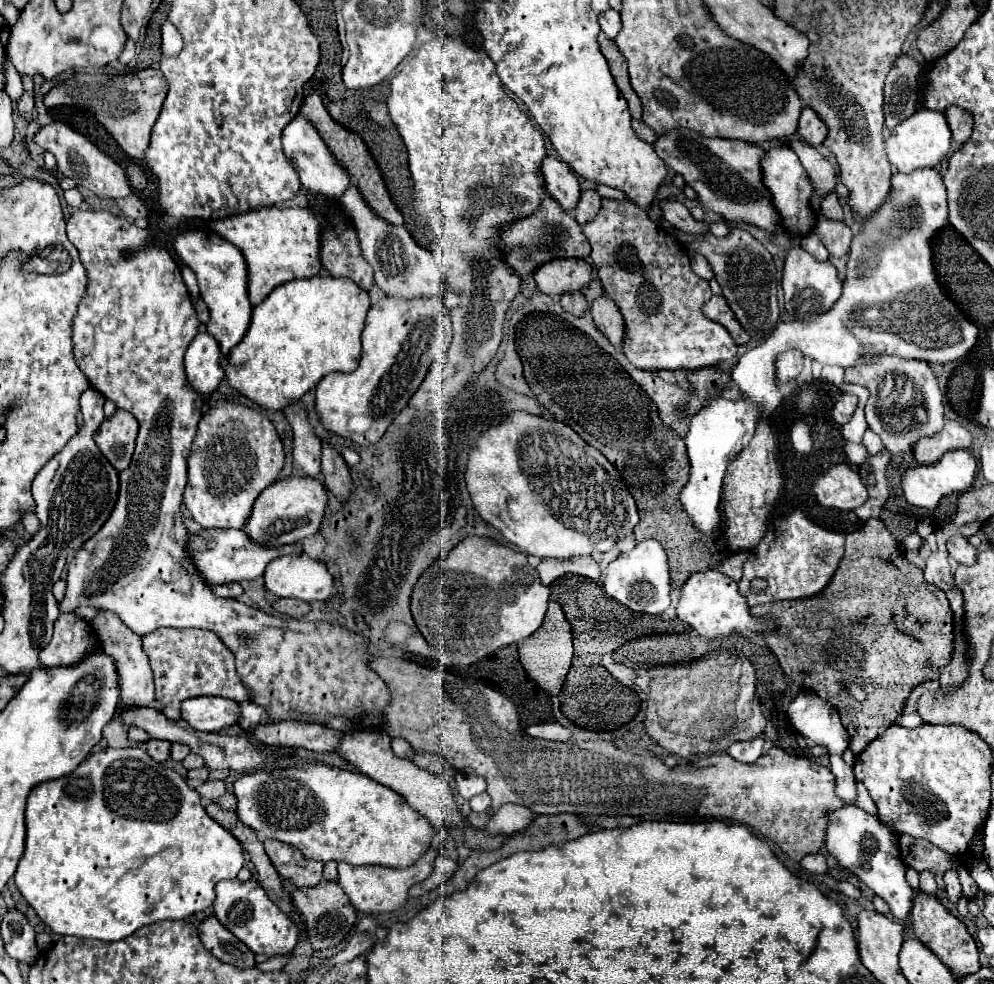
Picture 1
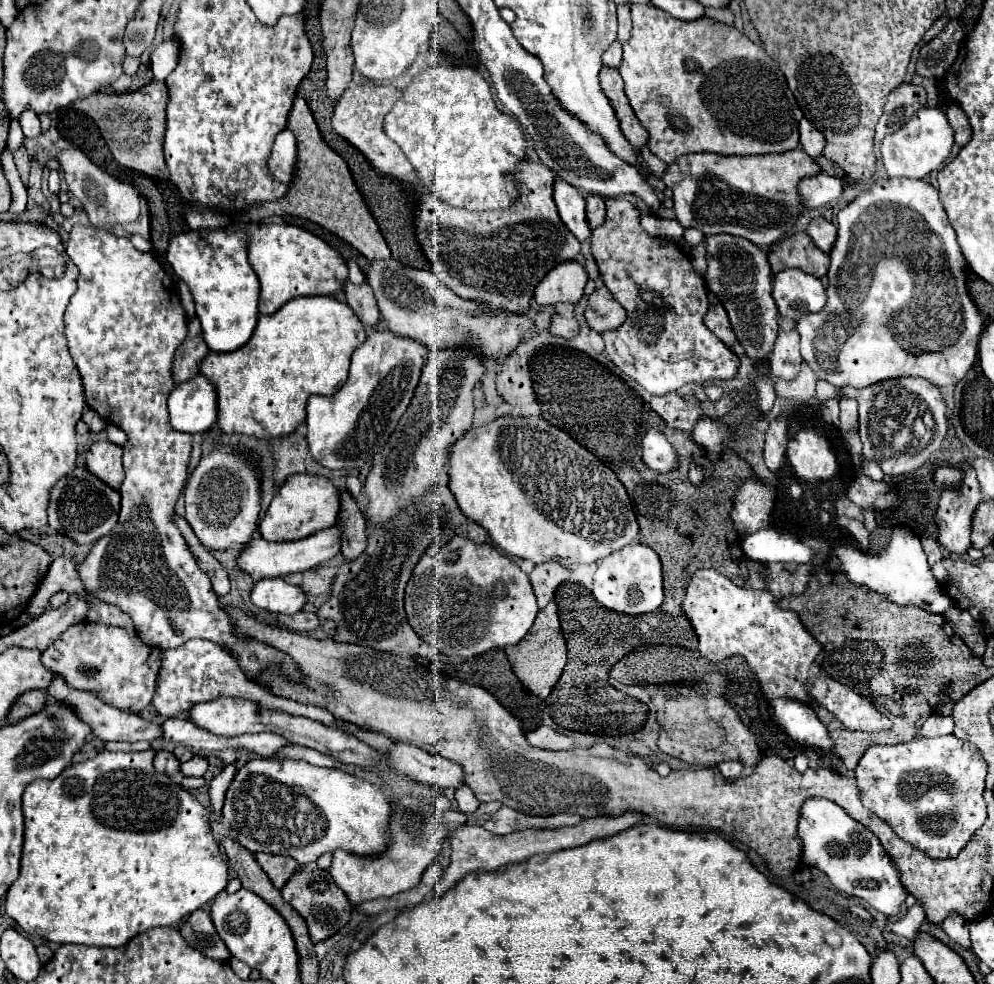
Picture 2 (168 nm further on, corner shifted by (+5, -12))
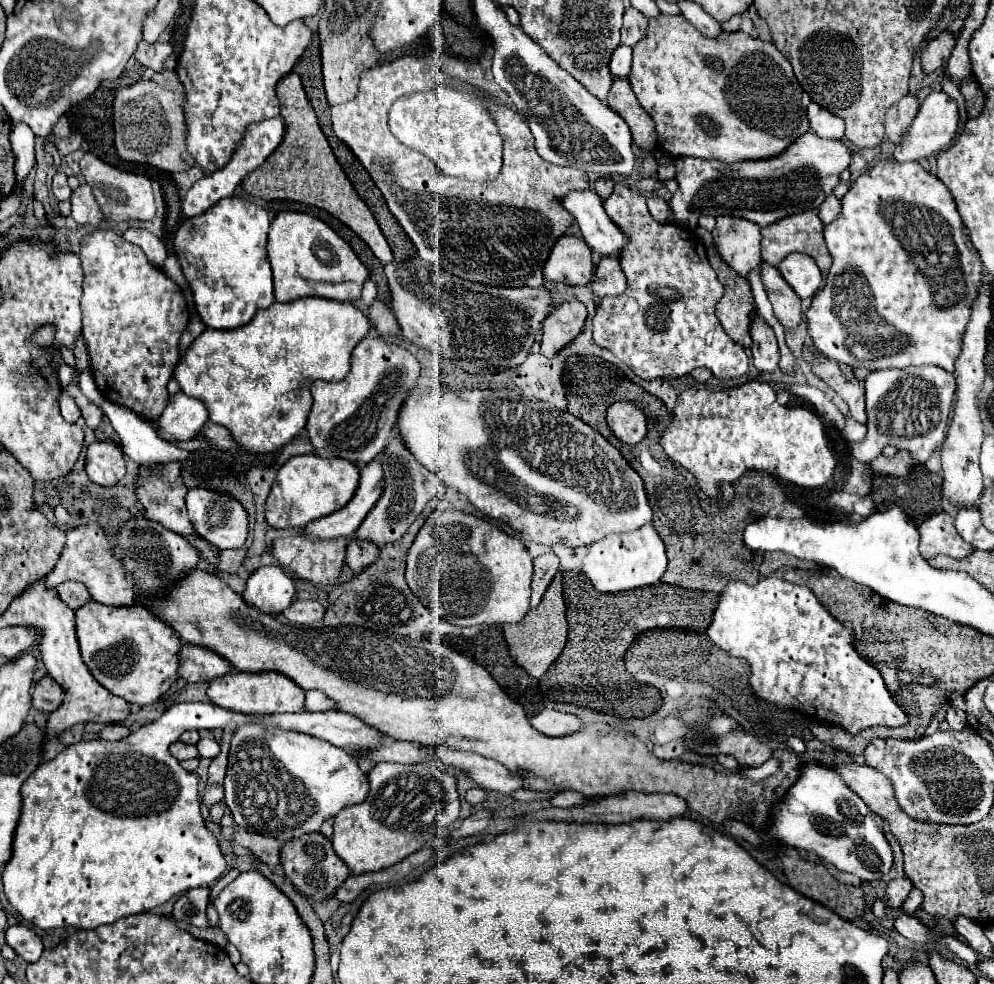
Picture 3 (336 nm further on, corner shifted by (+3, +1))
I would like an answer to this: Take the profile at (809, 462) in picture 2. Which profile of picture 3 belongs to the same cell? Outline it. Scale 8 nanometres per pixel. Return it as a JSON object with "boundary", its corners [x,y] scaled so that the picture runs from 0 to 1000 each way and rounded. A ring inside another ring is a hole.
{"boundary":[[[754,385],[747,391],[729,395],[729,397],[713,397],[713,395],[691,395],[681,403],[681,412],[677,416],[677,428],[665,442],[665,452],[671,464],[677,471],[689,475],[699,489],[703,491],[709,505],[717,511],[723,511],[723,493],[737,491],[745,487],[754,479],[774,481],[784,489],[792,489],[804,495],[826,495],[840,479],[842,468],[830,442],[826,426],[810,416],[810,414],[788,414],[782,410],[780,395],[772,387]]]}

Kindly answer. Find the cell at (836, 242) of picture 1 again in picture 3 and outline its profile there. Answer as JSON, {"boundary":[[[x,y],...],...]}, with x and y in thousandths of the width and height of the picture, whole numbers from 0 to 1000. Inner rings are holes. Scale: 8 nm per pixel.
{"boundary":[[[834,198],[834,200],[828,204],[826,212],[824,212],[826,225],[828,225],[830,229],[834,229],[838,223],[842,223],[844,216],[846,216],[846,204],[844,204],[840,198]]]}

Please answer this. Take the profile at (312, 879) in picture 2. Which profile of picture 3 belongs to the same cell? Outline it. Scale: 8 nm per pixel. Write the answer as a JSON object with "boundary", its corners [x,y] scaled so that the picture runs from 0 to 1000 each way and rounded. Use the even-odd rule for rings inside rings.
{"boundary":[[[307,847],[303,851],[295,851],[293,855],[287,855],[283,861],[283,879],[287,883],[287,889],[297,899],[297,903],[301,908],[315,912],[317,916],[333,914],[339,899],[343,899],[343,895],[351,891],[351,881],[335,865],[333,853],[323,847]]]}

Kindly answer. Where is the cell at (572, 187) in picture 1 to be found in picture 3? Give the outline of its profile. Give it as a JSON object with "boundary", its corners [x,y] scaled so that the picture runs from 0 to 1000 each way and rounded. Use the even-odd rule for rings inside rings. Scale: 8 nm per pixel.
{"boundary":[[[576,194],[568,200],[566,208],[580,223],[585,239],[597,255],[621,259],[633,247],[633,241],[609,216],[607,202],[599,194]]]}

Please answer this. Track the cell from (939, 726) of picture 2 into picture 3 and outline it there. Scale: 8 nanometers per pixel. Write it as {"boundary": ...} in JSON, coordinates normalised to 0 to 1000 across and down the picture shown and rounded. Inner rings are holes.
{"boundary":[[[955,718],[953,721],[953,735],[959,743],[967,743],[973,739],[973,729],[971,729],[971,723],[969,721],[963,721],[963,718]]]}

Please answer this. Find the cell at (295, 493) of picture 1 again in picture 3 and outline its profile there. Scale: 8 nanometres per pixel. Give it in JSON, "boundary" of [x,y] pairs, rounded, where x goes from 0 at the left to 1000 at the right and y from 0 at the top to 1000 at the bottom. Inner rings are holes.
{"boundary":[[[301,462],[291,466],[277,485],[273,501],[267,509],[267,527],[277,538],[307,536],[309,532],[333,523],[347,515],[361,493],[361,475],[341,464]]]}

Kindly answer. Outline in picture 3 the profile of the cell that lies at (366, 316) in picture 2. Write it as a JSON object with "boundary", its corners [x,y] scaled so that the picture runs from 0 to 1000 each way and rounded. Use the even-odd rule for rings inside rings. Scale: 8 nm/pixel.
{"boundary":[[[385,306],[375,308],[375,312],[371,314],[371,324],[381,340],[397,342],[401,338],[401,328],[399,328],[397,320],[393,318],[393,314]]]}

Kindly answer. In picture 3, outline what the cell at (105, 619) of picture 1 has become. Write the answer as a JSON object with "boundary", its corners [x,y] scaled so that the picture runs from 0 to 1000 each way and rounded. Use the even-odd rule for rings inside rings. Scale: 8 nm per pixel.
{"boundary":[[[84,532],[67,540],[67,554],[61,560],[61,566],[55,574],[55,578],[47,584],[47,592],[51,597],[57,597],[63,590],[81,590],[92,603],[94,611],[100,611],[104,615],[116,615],[116,617],[130,617],[136,611],[136,599],[132,597],[132,588],[128,588],[122,568],[114,564],[116,552],[108,546],[106,538],[100,532]]]}

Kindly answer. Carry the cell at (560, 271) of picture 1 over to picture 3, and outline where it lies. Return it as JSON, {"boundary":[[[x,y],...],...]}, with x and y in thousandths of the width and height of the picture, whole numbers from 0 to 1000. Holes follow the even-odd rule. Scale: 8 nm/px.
{"boundary":[[[576,239],[564,241],[550,261],[546,271],[546,282],[550,288],[568,288],[568,290],[591,290],[597,282],[595,253],[587,243]]]}

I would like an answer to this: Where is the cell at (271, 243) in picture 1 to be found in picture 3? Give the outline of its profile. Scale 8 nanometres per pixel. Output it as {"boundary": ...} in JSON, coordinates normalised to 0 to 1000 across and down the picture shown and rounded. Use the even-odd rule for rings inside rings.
{"boundary":[[[281,216],[271,233],[271,265],[277,286],[277,304],[291,308],[303,302],[327,302],[335,306],[359,306],[371,284],[357,255],[331,229],[309,216]]]}

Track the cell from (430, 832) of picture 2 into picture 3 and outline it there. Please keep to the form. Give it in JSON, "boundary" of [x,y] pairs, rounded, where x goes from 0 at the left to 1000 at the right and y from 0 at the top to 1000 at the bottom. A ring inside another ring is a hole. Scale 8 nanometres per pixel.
{"boundary":[[[379,775],[371,786],[371,808],[365,816],[351,818],[337,828],[335,861],[353,887],[387,883],[428,861],[446,840],[462,830],[460,790],[434,777]]]}

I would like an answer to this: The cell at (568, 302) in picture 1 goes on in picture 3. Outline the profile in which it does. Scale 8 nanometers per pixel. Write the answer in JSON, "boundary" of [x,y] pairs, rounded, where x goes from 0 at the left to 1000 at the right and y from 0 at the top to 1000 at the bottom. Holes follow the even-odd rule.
{"boundary":[[[576,304],[560,310],[556,318],[546,326],[544,359],[548,363],[558,363],[568,351],[572,351],[589,332],[591,312]]]}

